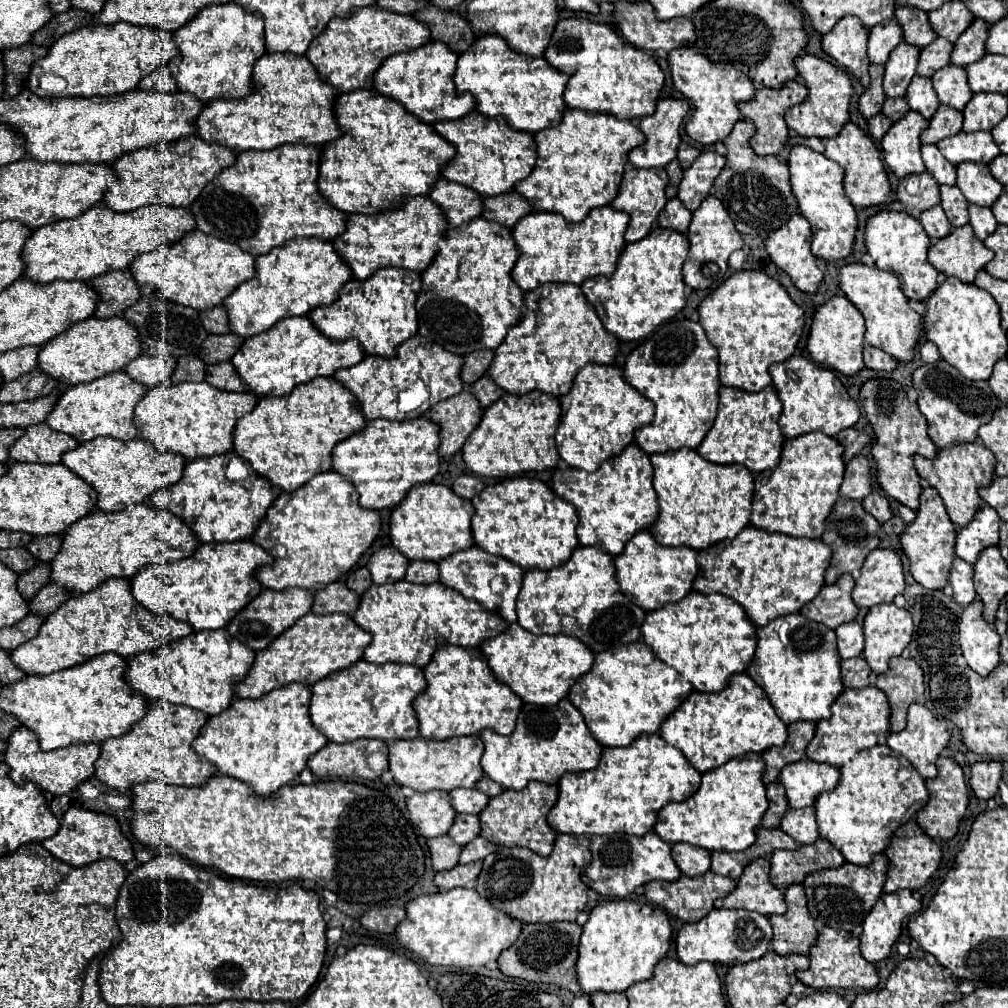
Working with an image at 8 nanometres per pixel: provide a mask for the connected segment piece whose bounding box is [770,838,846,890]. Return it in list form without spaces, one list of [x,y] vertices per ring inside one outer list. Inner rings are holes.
[[[820,838],[810,846],[800,846],[798,850],[776,850],[770,856],[770,878],[778,890],[786,890],[792,884],[802,884],[812,872],[842,866],[846,860],[840,850],[836,850],[828,840]]]

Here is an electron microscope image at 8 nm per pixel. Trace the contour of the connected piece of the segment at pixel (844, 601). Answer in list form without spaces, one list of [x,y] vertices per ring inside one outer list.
[[[842,574],[836,584],[824,586],[820,594],[806,604],[802,614],[810,620],[822,622],[828,628],[838,628],[844,622],[852,622],[858,614],[858,606],[852,600],[854,578],[850,574]]]

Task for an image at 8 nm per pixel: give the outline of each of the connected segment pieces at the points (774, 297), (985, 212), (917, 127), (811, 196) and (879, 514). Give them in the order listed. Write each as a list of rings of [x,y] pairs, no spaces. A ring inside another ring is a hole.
[[[760,270],[734,272],[698,308],[700,324],[720,354],[722,386],[760,392],[772,384],[768,368],[788,360],[804,332],[804,310],[790,298],[784,286]]]
[[[970,204],[968,212],[970,212],[970,226],[974,228],[974,234],[976,234],[980,240],[988,238],[988,236],[996,230],[998,222],[996,222],[996,218],[992,216],[992,208]]]
[[[910,110],[902,120],[894,122],[882,138],[884,162],[898,178],[926,170],[920,156],[920,134],[928,128],[928,124],[930,122],[924,116]]]
[[[794,146],[788,158],[790,182],[794,196],[800,204],[800,214],[812,226],[812,254],[824,262],[846,260],[854,252],[858,216],[856,208],[844,196],[844,168],[828,160],[824,154],[810,150],[808,146]]]
[[[878,492],[868,494],[862,504],[864,504],[864,508],[866,508],[880,524],[884,524],[884,522],[888,522],[888,520],[892,518],[892,508],[890,508],[890,504],[888,504],[888,498],[882,496],[882,494],[878,494]]]

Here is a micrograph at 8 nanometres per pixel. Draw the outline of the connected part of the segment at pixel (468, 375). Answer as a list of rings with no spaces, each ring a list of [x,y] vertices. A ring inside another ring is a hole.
[[[478,350],[464,356],[464,368],[462,368],[462,380],[466,386],[474,384],[480,376],[484,376],[494,360],[494,350]]]

